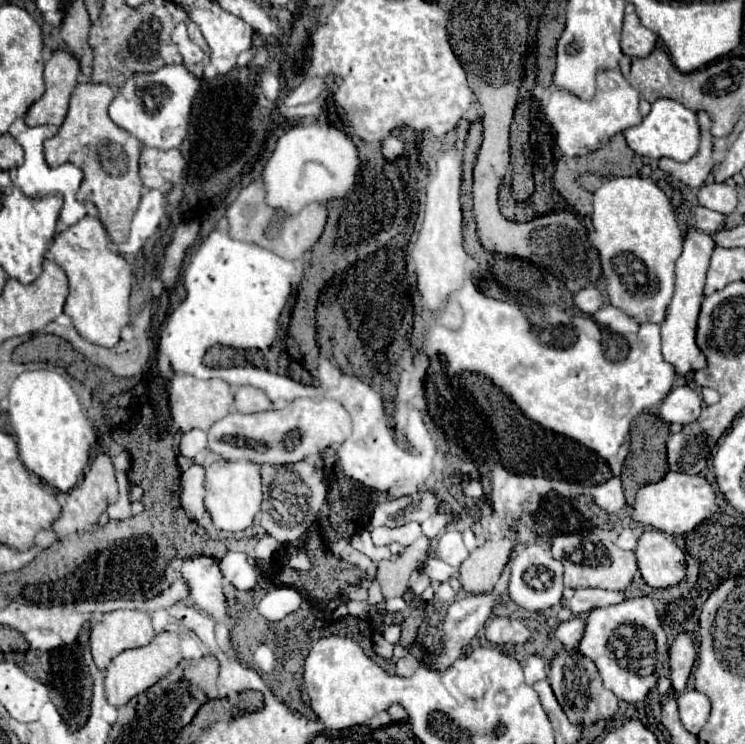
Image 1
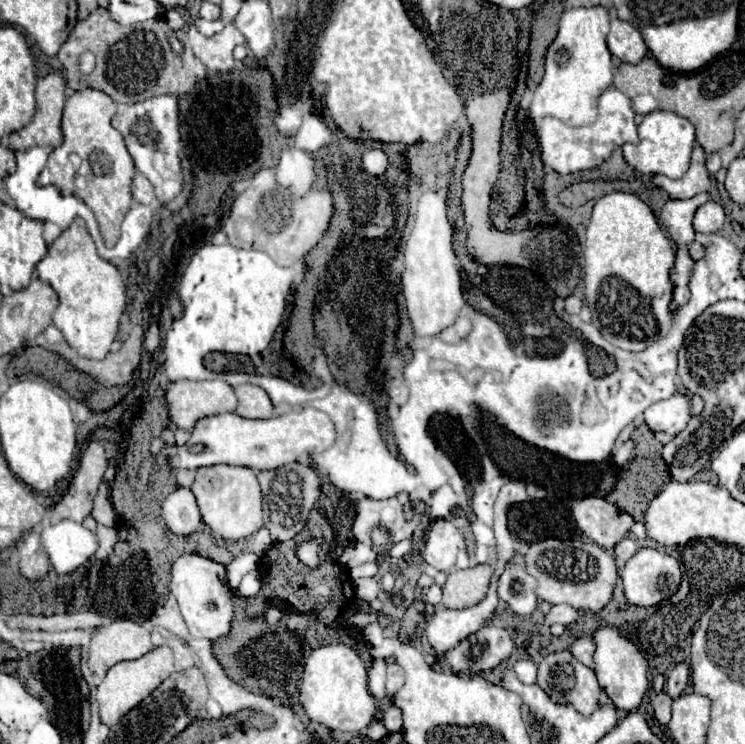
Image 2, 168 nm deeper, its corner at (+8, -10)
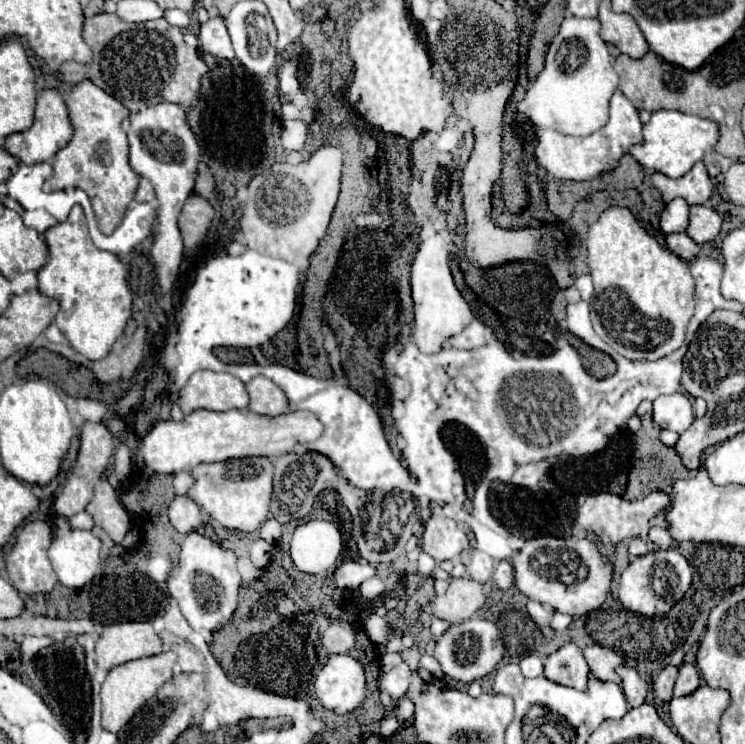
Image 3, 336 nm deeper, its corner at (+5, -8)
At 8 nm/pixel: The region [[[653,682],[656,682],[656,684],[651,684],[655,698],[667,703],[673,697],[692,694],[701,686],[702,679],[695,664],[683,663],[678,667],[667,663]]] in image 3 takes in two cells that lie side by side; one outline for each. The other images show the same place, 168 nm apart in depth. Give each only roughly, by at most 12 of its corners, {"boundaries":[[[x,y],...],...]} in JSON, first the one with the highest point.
{"boundaries":[[[667,663],[651,684],[655,698],[670,702],[679,667]],[[692,663],[679,666],[673,697],[692,694],[701,673]]]}

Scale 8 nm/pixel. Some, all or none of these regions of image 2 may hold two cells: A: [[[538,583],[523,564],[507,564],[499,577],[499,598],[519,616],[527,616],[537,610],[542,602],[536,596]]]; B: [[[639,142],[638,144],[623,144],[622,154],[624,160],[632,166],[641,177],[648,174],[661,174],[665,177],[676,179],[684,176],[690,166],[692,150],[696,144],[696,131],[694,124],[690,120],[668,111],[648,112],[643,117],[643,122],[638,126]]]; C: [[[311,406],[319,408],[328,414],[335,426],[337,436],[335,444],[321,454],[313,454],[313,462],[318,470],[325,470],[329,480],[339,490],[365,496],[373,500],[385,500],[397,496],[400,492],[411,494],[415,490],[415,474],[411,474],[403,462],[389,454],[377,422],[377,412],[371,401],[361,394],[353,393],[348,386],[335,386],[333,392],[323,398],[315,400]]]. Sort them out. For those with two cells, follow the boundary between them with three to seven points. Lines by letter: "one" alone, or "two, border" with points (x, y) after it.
A: one
B: one
C: one

